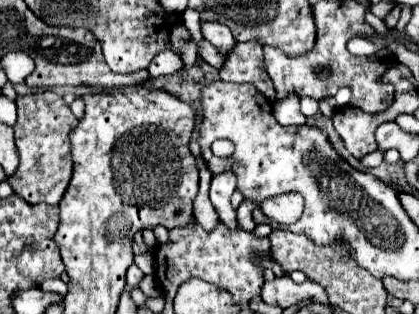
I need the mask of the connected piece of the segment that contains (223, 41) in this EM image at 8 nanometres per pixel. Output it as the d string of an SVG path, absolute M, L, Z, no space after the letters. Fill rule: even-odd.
M202 21L200 23L200 29L202 29L202 35L206 41L210 41L212 45L216 45L224 55L230 51L232 43L236 43L232 39L232 33L228 31L228 27L220 25L220 23L208 23L208 21Z

